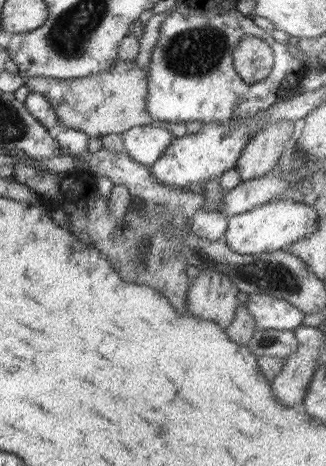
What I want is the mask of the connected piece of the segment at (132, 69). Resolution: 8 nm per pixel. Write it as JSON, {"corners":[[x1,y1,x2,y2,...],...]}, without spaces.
{"corners":[[118,59,107,71,78,79,27,78,25,86,31,92,44,95,55,110,56,117,64,128,86,133,90,138,101,138,109,133,122,134,135,126,159,125,172,131,175,137,185,137,197,133,203,122,187,121,183,123,158,121,146,112,147,69,139,68,135,61]]}

